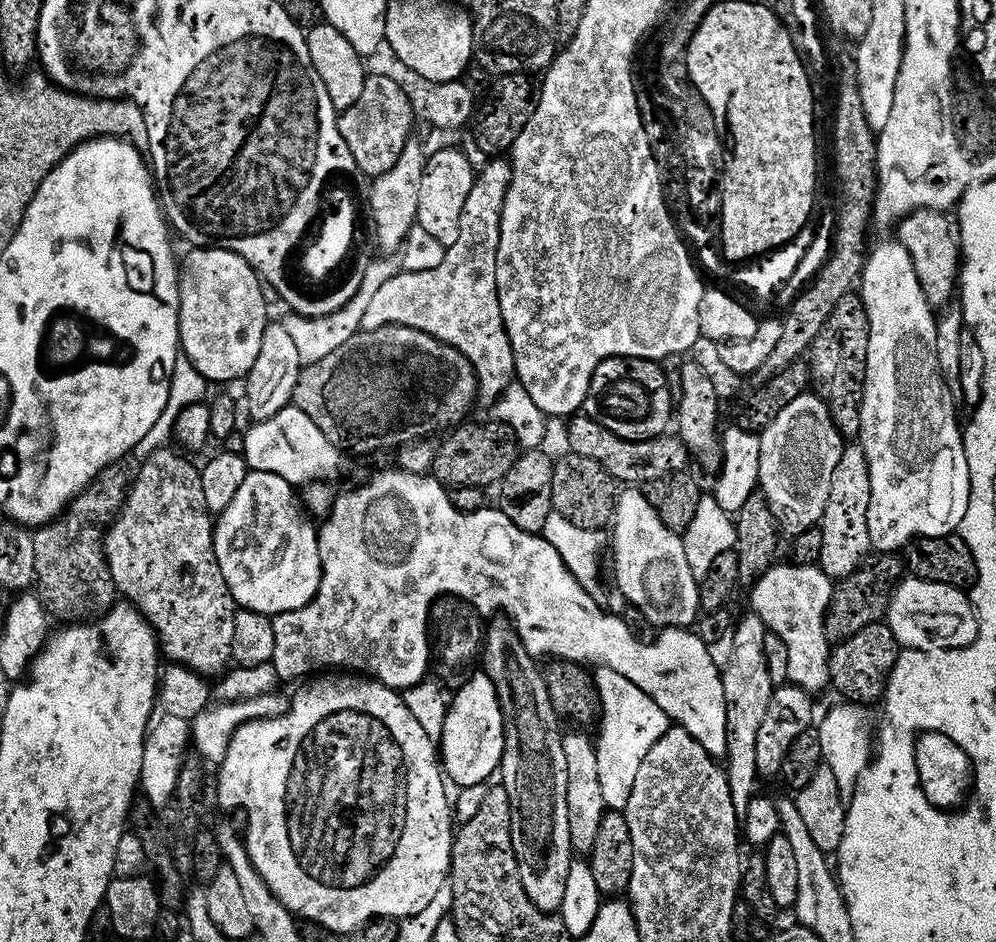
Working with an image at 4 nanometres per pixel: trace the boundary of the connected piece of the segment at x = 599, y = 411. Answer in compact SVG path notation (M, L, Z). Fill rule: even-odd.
M635 356L604 360L594 370L583 415L627 440L652 440L665 435L669 431L668 423L674 420L674 388L668 385L668 376L660 368L663 367L655 360L639 360Z

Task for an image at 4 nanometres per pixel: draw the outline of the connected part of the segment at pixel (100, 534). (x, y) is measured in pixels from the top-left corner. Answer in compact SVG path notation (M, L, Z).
M125 458L117 464L108 465L103 474L73 504L68 505L67 512L60 519L44 525L48 532L41 528L35 529L33 540L37 572L34 588L47 611L55 619L57 616L64 620L60 622L91 622L110 611L117 603L118 593L108 565L108 556L104 552L104 537L113 519L123 512L129 491L135 486L140 473L140 465L141 461L136 458Z

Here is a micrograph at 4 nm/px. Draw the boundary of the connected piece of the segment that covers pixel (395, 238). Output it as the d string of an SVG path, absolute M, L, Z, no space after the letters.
M413 138L409 140L406 150L402 150L402 156L398 158L394 168L386 170L386 174L377 176L371 181L366 206L372 211L372 224L376 227L376 244L381 248L381 253L399 253L410 230L417 223L418 197L422 194L422 178L428 157L423 143Z

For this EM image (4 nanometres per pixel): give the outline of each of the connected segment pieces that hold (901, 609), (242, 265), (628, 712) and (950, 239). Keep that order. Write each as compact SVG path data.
M901 580L893 591L886 623L890 630L894 630L894 638L898 638L901 649L913 652L946 652L950 648L969 648L980 637L980 619L976 616L976 607L972 604L971 595L965 589L935 584L929 580Z
M193 247L188 257L183 257L179 265L180 273L180 347L183 355L199 370L204 379L209 381L211 376L216 376L212 382L216 386L228 386L232 382L228 376L234 377L236 382L244 380L240 375L243 372L246 377L254 366L252 360L258 362L256 352L262 354L260 332L266 334L270 317L268 317L268 300L264 297L265 285L260 276L238 254L221 248Z
M597 667L594 672L594 687L598 697L598 724L600 740L595 741L598 754L598 778L602 778L602 794L609 810L623 813L630 802L638 770L646 762L646 754L654 750L656 743L668 733L670 721L662 706L654 702L630 678L622 678L610 668Z
M924 208L920 212L911 212L905 220L901 220L898 225L898 239L902 246L910 254L914 262L914 270L918 270L918 282L922 282L922 292L930 302L933 310L943 310L953 303L958 292L958 281L962 271L962 253L957 229L948 221L949 217L943 212L932 212L929 208Z

